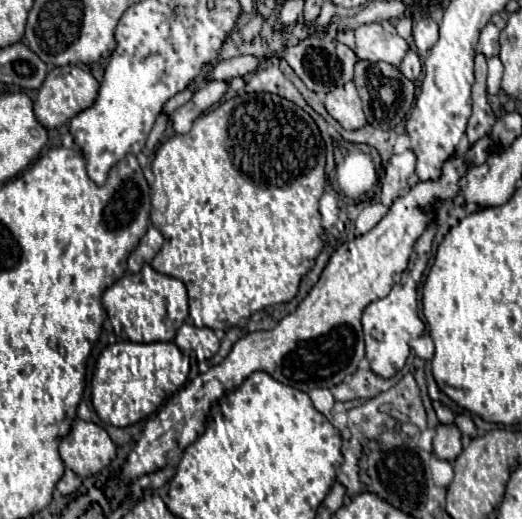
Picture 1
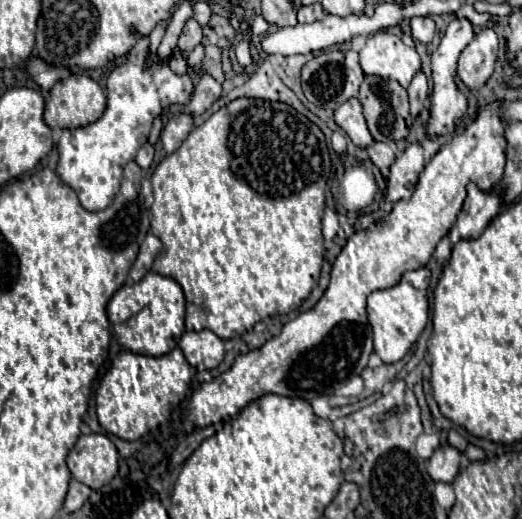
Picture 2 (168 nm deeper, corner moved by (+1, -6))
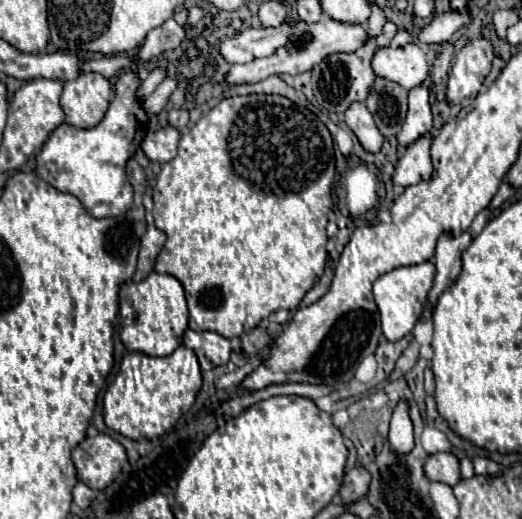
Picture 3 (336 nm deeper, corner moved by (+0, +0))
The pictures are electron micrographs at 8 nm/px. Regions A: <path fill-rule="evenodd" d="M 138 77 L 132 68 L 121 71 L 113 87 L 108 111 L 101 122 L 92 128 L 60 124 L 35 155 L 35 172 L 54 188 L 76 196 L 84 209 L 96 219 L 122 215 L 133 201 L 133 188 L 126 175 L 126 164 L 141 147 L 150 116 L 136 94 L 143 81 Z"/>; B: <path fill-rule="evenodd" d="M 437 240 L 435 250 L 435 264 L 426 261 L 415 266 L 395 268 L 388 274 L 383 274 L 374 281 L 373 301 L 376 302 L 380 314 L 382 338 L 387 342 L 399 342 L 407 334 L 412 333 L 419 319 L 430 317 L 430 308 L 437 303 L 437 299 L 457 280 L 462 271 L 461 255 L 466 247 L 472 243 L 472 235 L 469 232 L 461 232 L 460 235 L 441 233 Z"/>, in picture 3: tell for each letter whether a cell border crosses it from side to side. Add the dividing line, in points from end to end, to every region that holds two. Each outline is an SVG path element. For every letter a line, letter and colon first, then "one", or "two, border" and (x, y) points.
A: one
B: two, border (435, 264), (435, 276), (427, 294), (427, 299), (420, 315), (421, 318)

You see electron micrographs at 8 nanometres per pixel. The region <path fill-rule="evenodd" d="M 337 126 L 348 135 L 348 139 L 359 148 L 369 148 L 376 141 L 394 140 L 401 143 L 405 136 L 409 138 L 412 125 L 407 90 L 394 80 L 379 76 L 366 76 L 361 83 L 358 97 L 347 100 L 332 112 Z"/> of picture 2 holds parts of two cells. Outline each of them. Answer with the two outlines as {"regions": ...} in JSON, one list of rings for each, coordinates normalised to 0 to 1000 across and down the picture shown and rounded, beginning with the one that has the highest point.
{"regions":[[[[701,146],[692,160],[688,181],[697,227],[703,233],[705,250],[715,266],[726,274],[755,270],[768,276],[776,262],[784,266],[789,241],[780,173],[755,154],[739,154],[726,146]]],[[[686,187],[665,193],[636,216],[646,243],[667,260],[667,268],[688,285],[707,285],[720,274],[705,250],[703,233]]]]}

